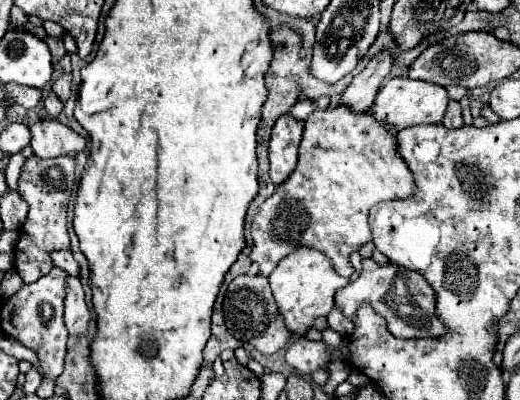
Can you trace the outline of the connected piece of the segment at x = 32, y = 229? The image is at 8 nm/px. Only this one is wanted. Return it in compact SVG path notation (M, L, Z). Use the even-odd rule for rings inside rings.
M32 155L22 169L18 181L18 193L28 203L28 217L20 229L20 239L16 243L16 273L24 283L34 283L44 277L52 267L52 251L70 249L70 237L66 229L68 203L74 191L74 157L56 157L56 159L38 159Z

